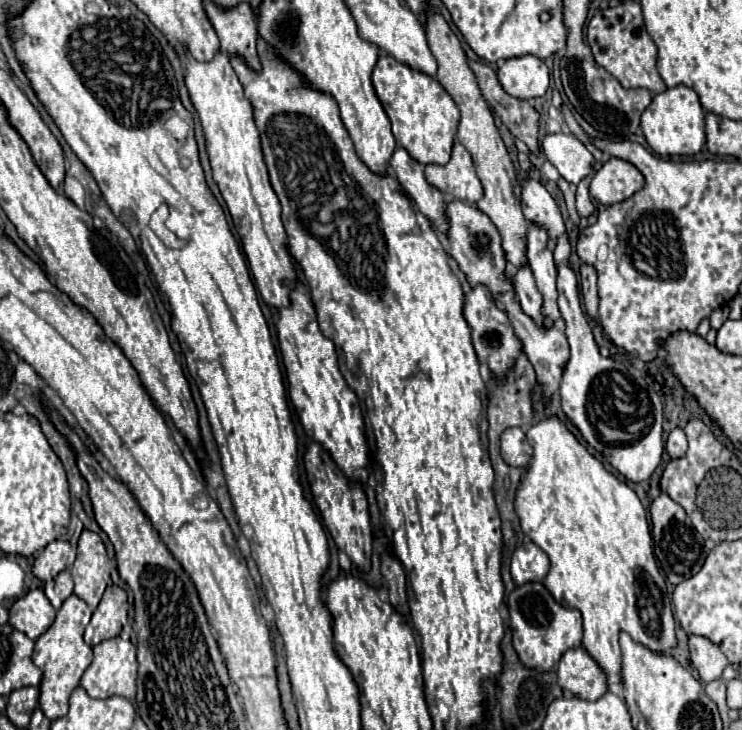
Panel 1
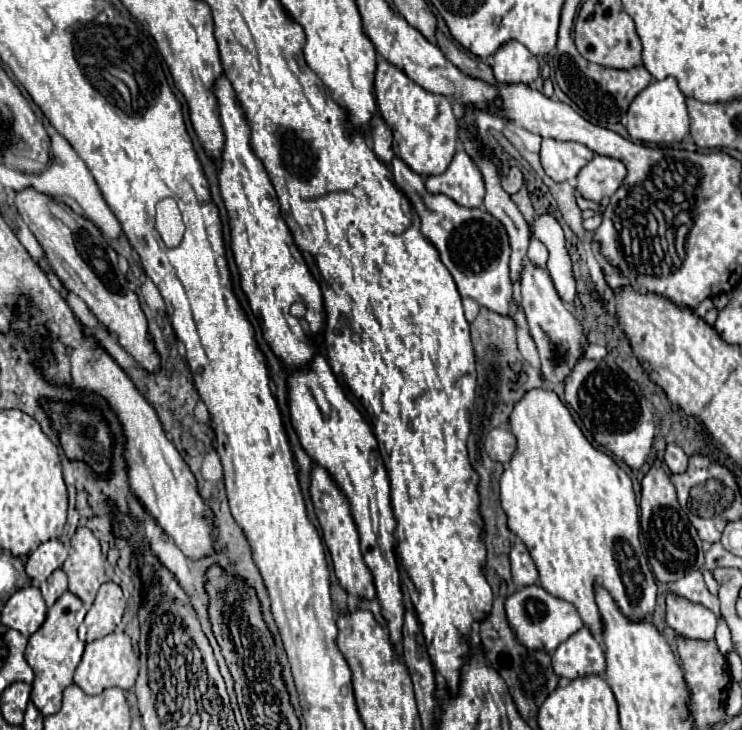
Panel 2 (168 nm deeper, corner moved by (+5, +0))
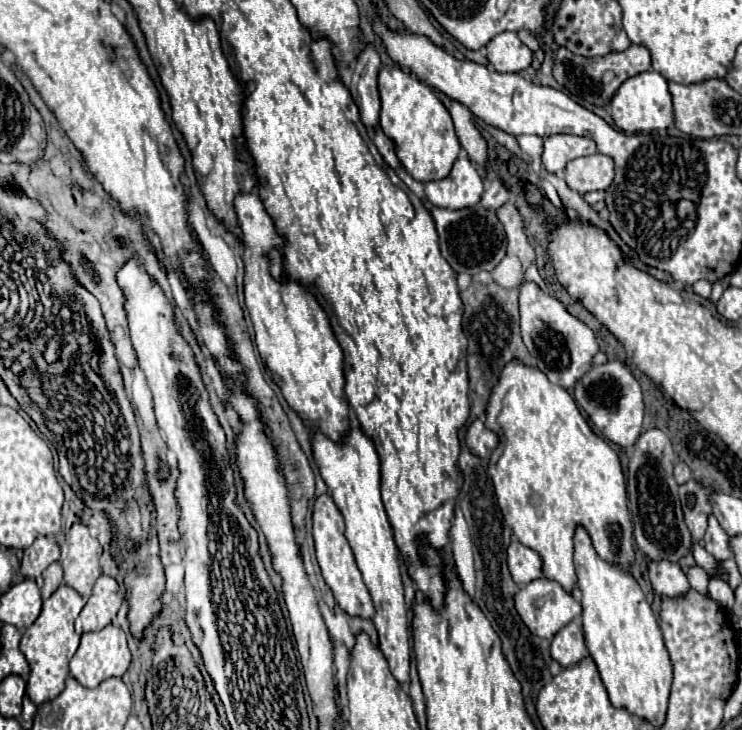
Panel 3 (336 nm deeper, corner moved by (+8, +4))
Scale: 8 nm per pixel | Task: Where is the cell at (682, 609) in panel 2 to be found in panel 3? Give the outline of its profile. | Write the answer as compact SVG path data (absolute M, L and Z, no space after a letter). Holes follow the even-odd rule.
M647 562L649 580L653 584L653 590L659 596L679 596L689 590L689 582L685 572L675 562Z

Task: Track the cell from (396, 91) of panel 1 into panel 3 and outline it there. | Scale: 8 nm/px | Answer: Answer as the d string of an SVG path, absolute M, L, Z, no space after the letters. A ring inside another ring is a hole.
M383 66L379 72L379 96L379 124L391 138L403 168L419 182L447 178L461 146L453 128L453 120L435 92L427 84L419 82L411 72L401 70L399 66Z

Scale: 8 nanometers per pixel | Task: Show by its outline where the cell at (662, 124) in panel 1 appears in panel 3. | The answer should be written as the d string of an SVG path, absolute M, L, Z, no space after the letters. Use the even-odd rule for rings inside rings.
M655 70L627 78L627 82L623 82L623 86L619 86L619 90L613 94L607 108L615 126L623 132L651 132L673 124L673 102L667 90L667 80Z

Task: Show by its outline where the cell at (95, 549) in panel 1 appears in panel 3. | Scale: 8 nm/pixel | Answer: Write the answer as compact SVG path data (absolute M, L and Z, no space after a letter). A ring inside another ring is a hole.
M73 524L69 528L59 562L65 570L65 584L75 588L83 598L91 596L95 580L101 576L101 552L99 540L89 534L87 526Z

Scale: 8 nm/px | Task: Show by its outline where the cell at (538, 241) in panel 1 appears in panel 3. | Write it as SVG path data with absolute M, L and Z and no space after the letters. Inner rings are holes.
M525 282L521 286L519 308L521 308L521 336L531 356L535 356L533 358L535 368L547 374L547 378L553 384L573 388L575 382L579 382L579 378L587 374L587 370L591 370L593 356L599 350L593 330L581 320L573 318L557 298L539 290L539 286L533 282Z

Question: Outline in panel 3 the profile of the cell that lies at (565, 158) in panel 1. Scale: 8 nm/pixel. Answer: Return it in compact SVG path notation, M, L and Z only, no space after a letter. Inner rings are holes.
M555 134L545 140L545 150L543 150L543 164L547 172L559 172L567 166L567 162L579 158L579 156L589 156L595 154L597 146L591 138L585 136L569 136L569 134Z

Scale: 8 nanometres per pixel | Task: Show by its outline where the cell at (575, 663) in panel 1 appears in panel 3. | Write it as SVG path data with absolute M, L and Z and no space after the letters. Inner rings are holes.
M581 618L571 620L567 626L563 626L553 642L551 642L551 656L557 660L563 668L577 664L581 658L589 656L589 650L585 646L583 638L583 628L581 628Z

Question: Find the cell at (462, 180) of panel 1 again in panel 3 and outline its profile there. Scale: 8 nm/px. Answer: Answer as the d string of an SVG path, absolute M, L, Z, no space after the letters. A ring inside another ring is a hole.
M461 150L451 174L443 180L427 182L425 194L437 208L449 208L449 210L471 208L479 202L483 194L483 180L479 176L477 166Z

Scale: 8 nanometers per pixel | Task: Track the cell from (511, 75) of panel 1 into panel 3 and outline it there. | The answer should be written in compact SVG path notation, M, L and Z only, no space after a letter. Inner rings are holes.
M501 32L487 44L487 60L497 72L519 72L531 64L531 50L515 32Z

